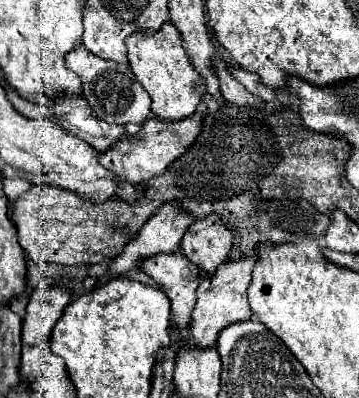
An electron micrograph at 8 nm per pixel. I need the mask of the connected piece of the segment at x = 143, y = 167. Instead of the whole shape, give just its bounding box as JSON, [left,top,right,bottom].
[98,103,206,183]

